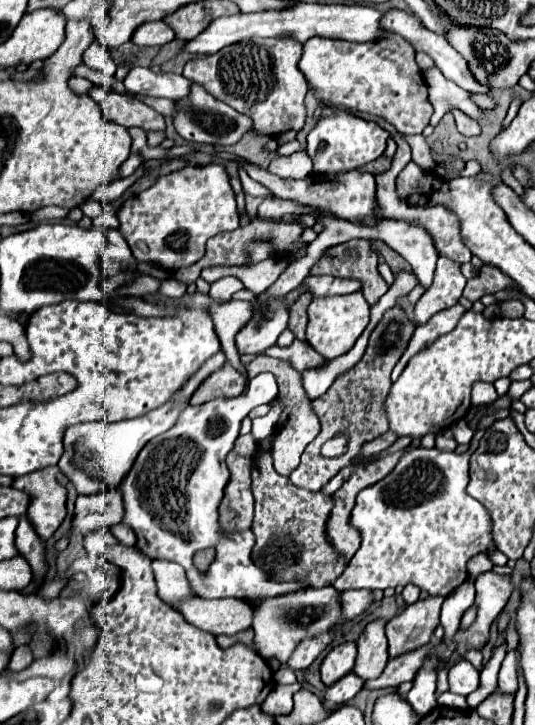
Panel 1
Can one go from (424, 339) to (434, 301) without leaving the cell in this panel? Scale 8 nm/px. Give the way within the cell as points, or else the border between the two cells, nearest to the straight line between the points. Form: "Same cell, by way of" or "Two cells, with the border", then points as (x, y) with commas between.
Two cells, with the border (417, 325), (425, 324), (434, 314), (438, 314), (438, 312), (447, 310), (459, 303)

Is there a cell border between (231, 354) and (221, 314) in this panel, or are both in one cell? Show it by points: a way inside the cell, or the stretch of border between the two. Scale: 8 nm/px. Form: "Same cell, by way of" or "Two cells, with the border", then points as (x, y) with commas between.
Same cell, by way of (224, 334)

